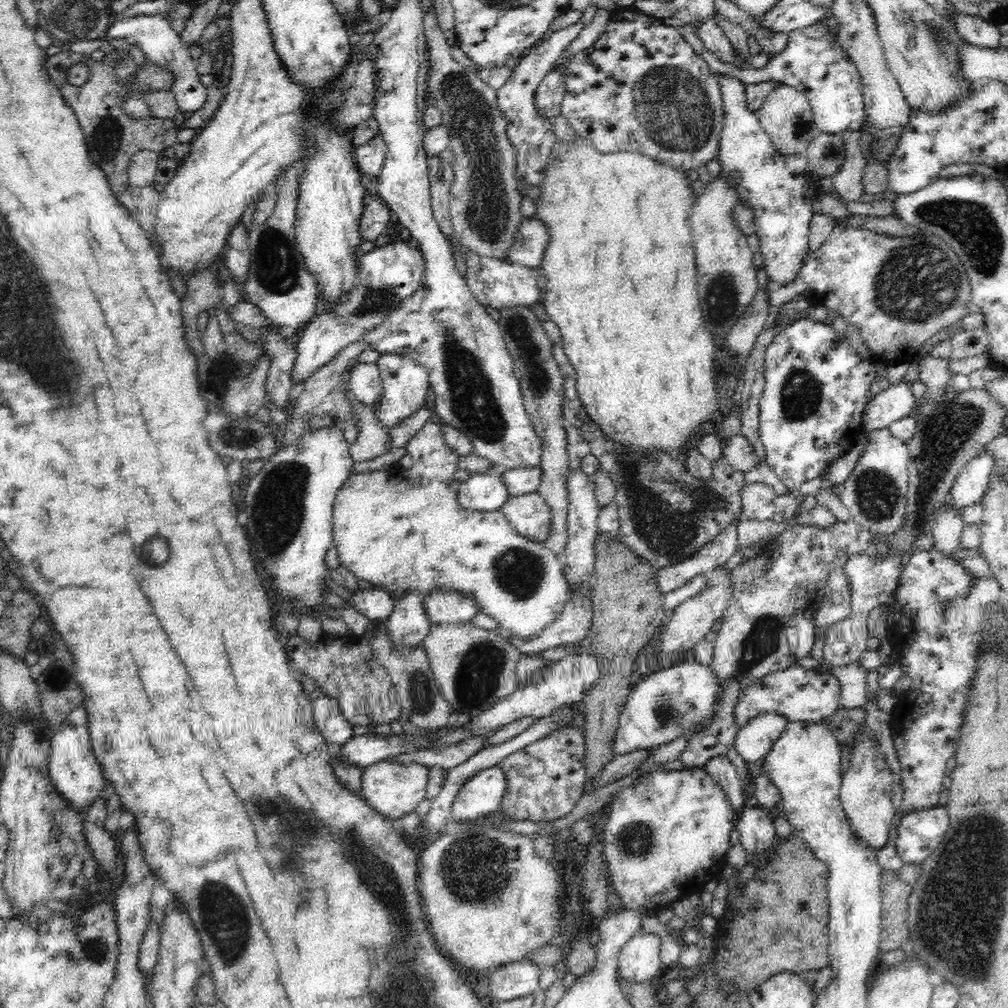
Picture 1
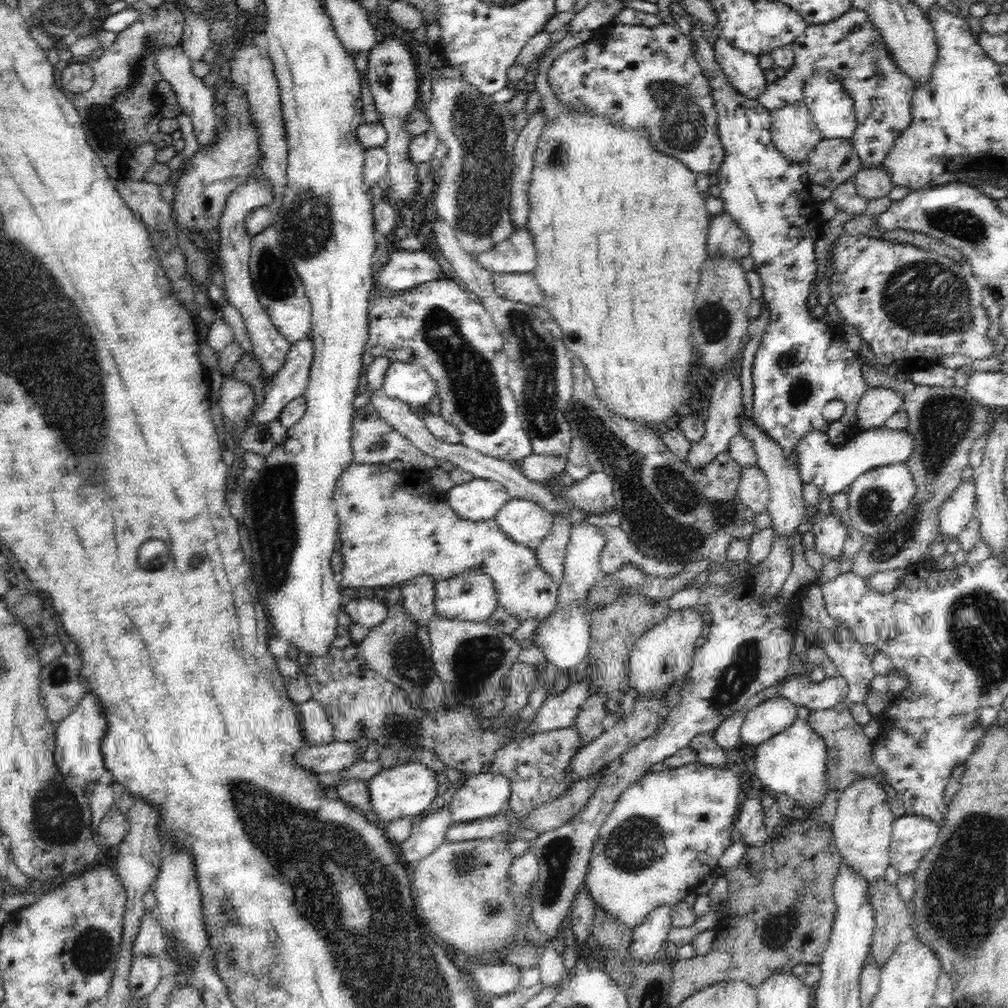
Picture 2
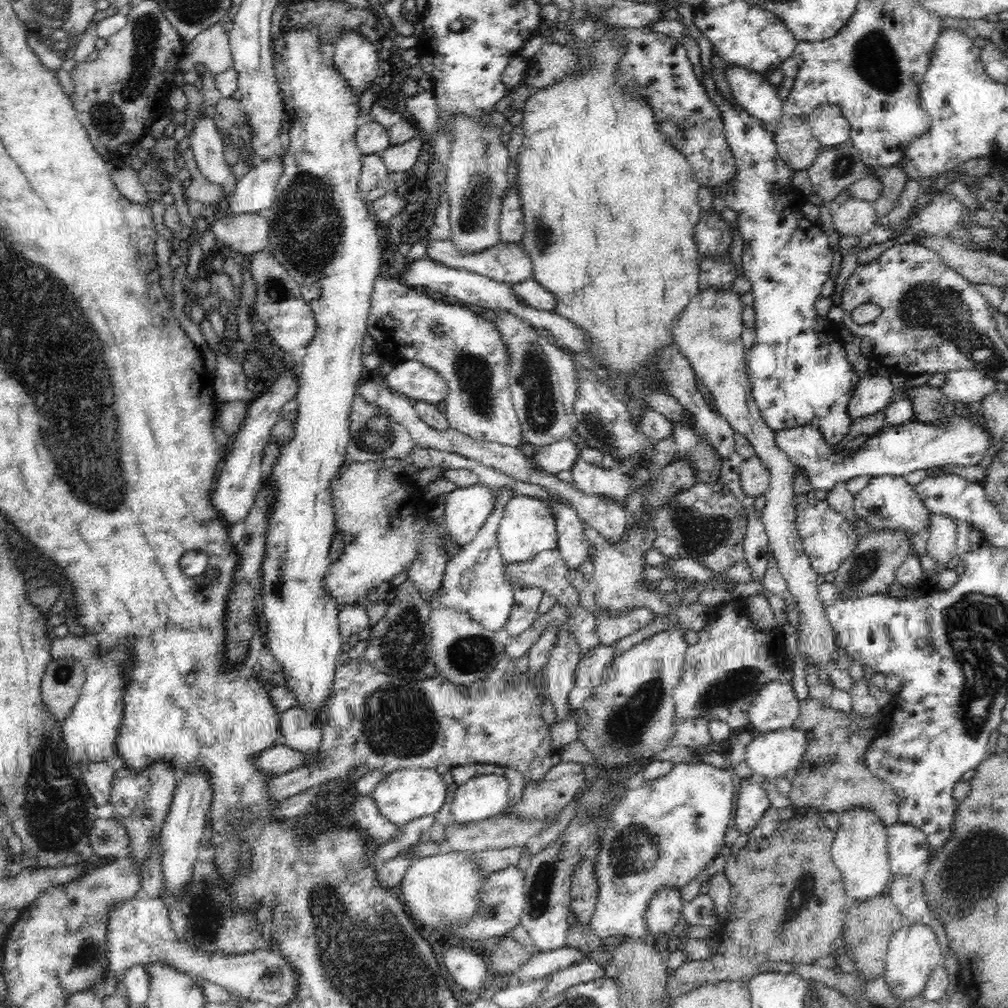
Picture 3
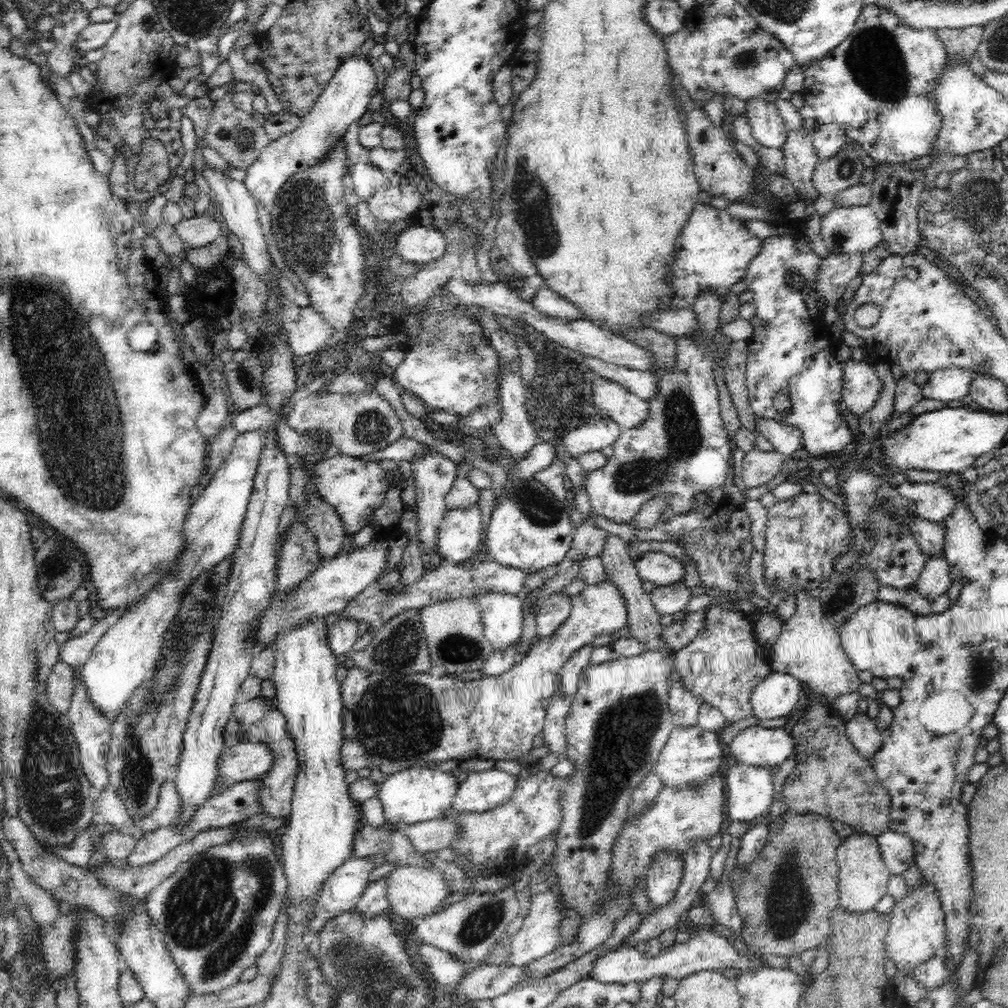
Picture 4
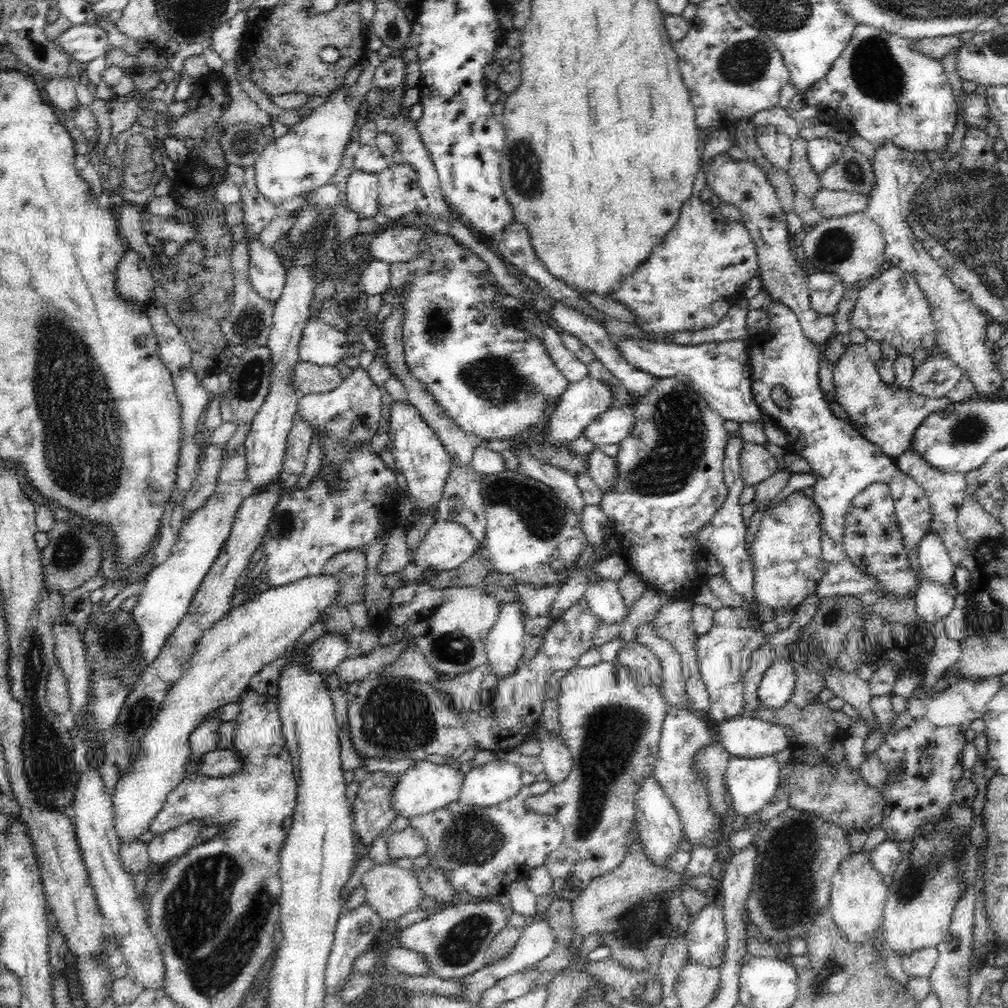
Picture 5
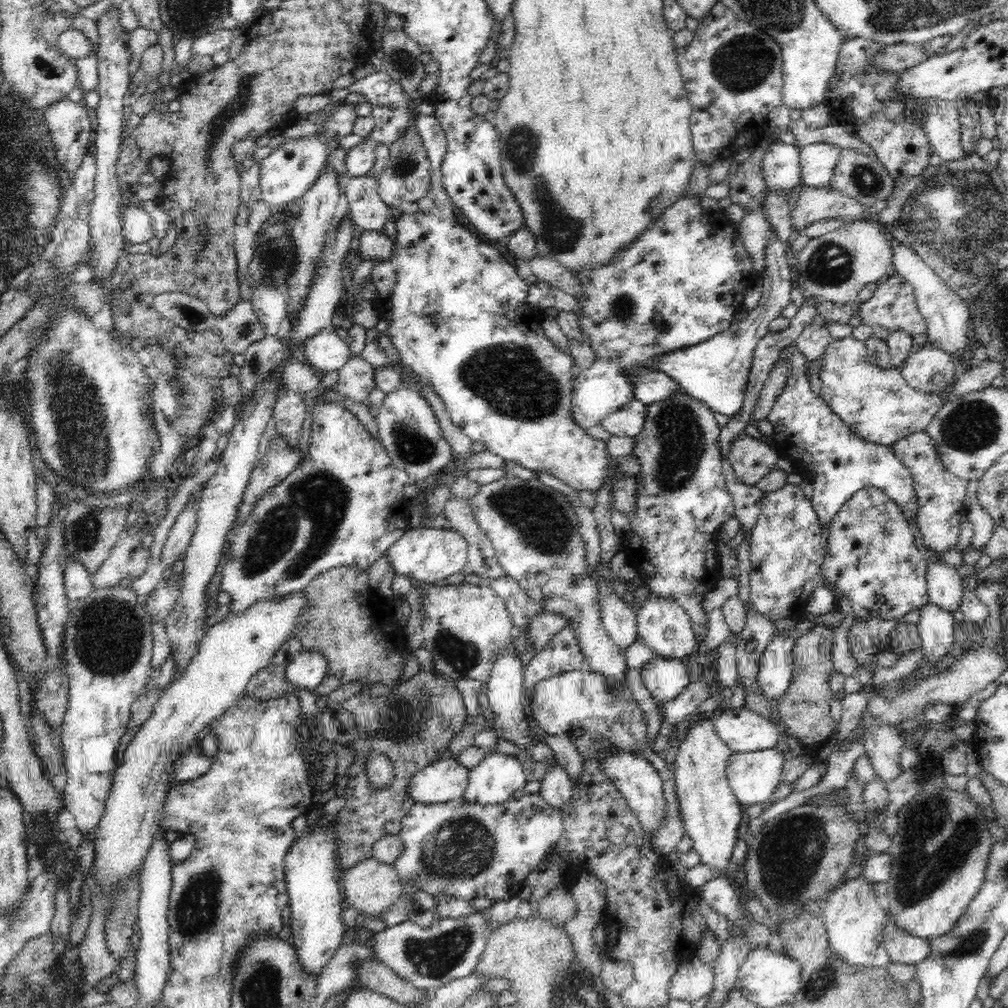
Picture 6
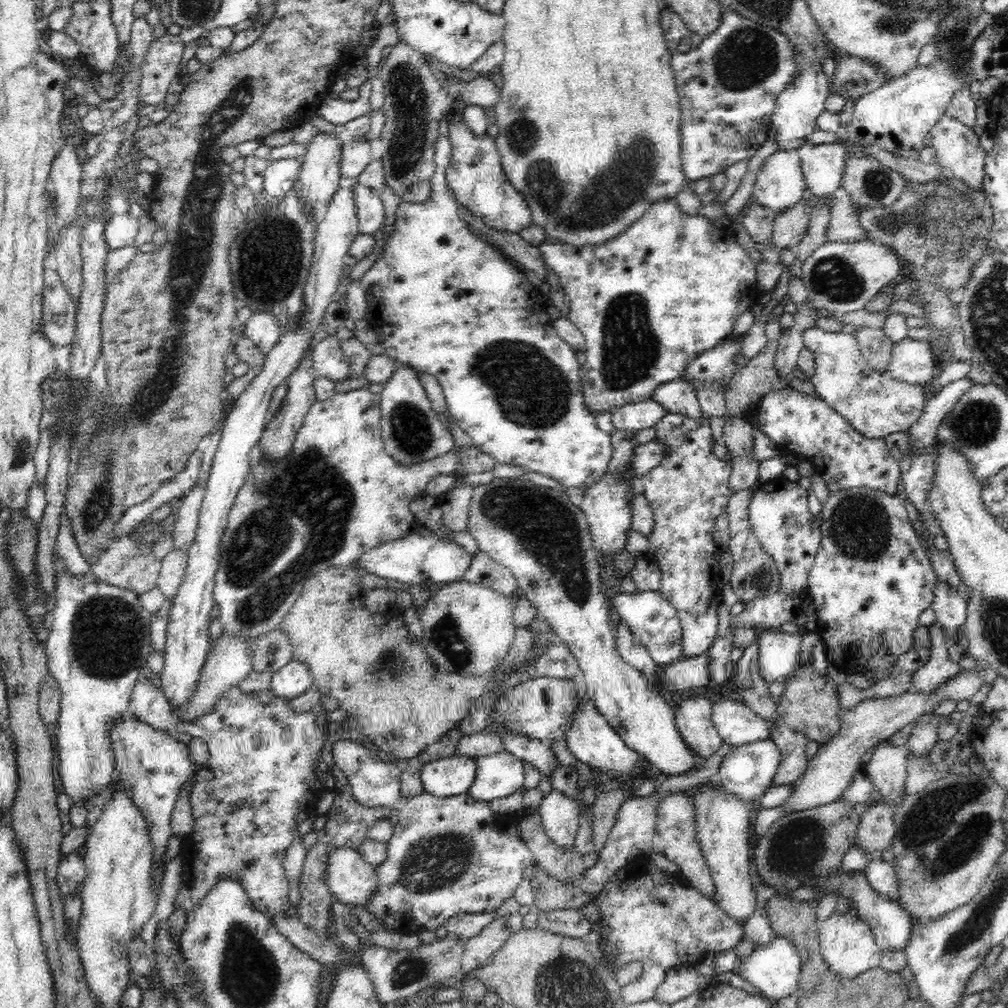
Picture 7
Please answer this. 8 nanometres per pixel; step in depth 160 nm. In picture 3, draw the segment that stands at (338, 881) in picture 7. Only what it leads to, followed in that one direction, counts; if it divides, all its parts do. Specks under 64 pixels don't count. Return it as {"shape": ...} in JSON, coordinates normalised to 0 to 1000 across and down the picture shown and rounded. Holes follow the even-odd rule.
{"shape":[[[446,844],[413,853],[401,867],[393,881],[402,903],[417,919],[431,921],[443,927],[448,919],[464,915],[474,903],[474,885],[483,872],[478,868],[475,857],[468,852],[468,846]]]}

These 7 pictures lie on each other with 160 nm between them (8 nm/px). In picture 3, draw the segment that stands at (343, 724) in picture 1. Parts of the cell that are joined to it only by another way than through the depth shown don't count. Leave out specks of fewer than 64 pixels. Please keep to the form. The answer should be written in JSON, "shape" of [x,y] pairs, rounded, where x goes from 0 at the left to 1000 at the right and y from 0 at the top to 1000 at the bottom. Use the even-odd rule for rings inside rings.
{"shape":[[[296,699],[279,706],[277,724],[279,730],[274,734],[276,738],[304,749],[315,745],[320,733],[320,725],[313,716],[312,705]]]}

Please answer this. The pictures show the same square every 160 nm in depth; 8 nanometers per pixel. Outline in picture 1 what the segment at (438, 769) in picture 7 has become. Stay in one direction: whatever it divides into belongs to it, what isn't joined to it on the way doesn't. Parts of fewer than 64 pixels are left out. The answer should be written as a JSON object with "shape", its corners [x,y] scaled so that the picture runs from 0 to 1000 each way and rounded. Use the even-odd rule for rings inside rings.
{"shape":[[[377,755],[360,761],[358,792],[379,811],[389,813],[399,812],[407,806],[412,806],[412,802],[423,792],[425,765],[426,761],[412,756]]]}

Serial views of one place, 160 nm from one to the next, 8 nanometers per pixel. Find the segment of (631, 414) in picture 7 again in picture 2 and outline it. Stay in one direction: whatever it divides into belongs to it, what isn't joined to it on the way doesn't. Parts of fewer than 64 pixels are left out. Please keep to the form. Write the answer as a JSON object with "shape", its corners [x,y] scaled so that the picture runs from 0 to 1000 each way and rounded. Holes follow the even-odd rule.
{"shape":[[[528,449],[517,456],[517,469],[528,478],[538,479],[548,471],[553,471],[561,466],[563,451],[536,452]]]}

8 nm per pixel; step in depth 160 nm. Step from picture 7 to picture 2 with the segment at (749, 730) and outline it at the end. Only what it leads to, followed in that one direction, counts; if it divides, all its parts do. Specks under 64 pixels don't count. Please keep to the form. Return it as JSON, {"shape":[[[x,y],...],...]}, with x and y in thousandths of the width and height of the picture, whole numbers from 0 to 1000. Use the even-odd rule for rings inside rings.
{"shape":[[[790,701],[791,714],[781,724],[762,732],[750,741],[749,768],[761,782],[762,786],[773,789],[780,788],[788,793],[789,800],[799,804],[808,804],[815,798],[821,787],[819,779],[819,737],[801,716],[804,710],[802,702]]]}

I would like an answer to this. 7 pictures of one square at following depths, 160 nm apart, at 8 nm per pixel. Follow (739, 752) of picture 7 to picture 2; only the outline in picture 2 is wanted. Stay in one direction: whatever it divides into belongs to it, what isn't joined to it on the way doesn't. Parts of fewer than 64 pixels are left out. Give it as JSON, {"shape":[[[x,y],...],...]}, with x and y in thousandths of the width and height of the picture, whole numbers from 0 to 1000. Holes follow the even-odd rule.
{"shape":[[[740,792],[733,800],[729,821],[741,839],[754,839],[765,829],[758,816],[758,803],[754,792]]]}

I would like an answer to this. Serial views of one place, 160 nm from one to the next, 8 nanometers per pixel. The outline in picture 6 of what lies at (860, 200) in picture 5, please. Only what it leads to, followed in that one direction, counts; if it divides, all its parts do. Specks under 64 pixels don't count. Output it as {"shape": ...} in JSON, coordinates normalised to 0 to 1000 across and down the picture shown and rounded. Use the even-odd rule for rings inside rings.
{"shape":[[[800,186],[796,188],[792,195],[790,205],[784,208],[783,212],[786,224],[789,224],[791,228],[799,227],[800,223],[807,220],[817,218],[821,216],[837,216],[841,218],[851,218],[855,216],[855,212],[859,210],[861,205],[858,202],[853,201],[848,196],[841,194],[831,188],[821,187],[804,187]]]}

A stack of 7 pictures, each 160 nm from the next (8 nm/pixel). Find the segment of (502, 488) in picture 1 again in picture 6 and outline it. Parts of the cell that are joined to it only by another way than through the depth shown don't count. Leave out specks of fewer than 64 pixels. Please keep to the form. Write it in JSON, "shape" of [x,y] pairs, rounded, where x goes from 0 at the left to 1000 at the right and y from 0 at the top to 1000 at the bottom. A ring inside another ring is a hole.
{"shape":[[[419,523],[405,525],[381,551],[393,569],[407,571],[412,579],[430,579],[452,567],[457,567],[463,557],[464,537],[452,525]]]}

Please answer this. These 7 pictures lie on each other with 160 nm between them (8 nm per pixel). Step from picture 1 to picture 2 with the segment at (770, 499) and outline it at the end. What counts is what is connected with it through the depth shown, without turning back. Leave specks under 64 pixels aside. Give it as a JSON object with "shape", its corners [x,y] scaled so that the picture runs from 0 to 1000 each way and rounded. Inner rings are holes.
{"shape":[[[752,462],[736,464],[731,484],[732,494],[749,510],[760,509],[764,489],[762,489],[762,475],[759,468]]]}

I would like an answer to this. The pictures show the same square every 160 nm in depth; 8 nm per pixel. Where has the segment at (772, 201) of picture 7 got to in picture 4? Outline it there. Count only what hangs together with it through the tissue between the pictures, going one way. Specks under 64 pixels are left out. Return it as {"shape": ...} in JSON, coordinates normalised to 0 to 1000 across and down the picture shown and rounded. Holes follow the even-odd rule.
{"shape":[[[742,98],[739,103],[740,118],[746,126],[746,136],[757,146],[774,149],[782,137],[783,128],[774,116],[771,101]]]}

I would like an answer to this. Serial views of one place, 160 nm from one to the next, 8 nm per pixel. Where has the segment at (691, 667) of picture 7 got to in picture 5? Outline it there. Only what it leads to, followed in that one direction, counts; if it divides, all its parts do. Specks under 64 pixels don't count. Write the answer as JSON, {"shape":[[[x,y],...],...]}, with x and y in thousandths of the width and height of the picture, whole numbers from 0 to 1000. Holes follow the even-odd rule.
{"shape":[[[630,635],[621,636],[619,641],[613,645],[613,656],[629,666],[629,672],[635,678],[656,683],[655,657],[641,641]]]}

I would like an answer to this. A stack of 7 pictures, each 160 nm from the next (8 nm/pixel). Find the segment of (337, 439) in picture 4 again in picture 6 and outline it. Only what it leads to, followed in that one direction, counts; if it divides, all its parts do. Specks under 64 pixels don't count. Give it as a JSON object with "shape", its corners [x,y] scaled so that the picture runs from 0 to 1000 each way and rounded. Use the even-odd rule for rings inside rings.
{"shape":[[[357,351],[348,353],[339,365],[331,383],[336,395],[365,402],[365,393],[372,386],[371,365]]]}

